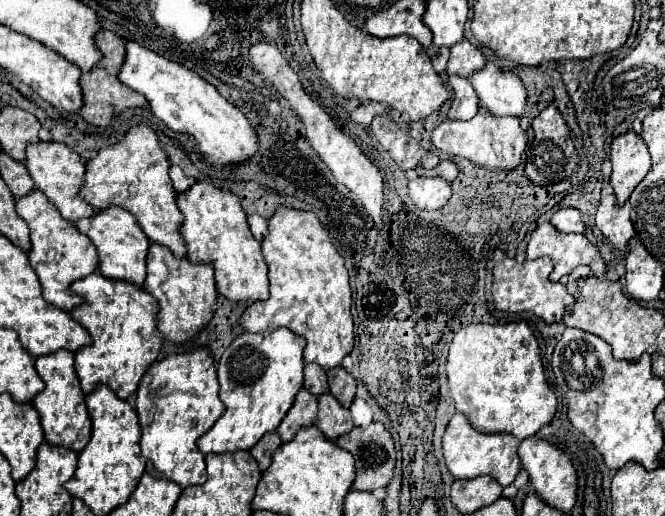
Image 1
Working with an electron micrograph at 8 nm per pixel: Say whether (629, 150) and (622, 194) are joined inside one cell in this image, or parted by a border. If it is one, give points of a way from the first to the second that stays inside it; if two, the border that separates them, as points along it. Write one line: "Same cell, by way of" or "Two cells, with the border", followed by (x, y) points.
Same cell, by way of (616, 184)

